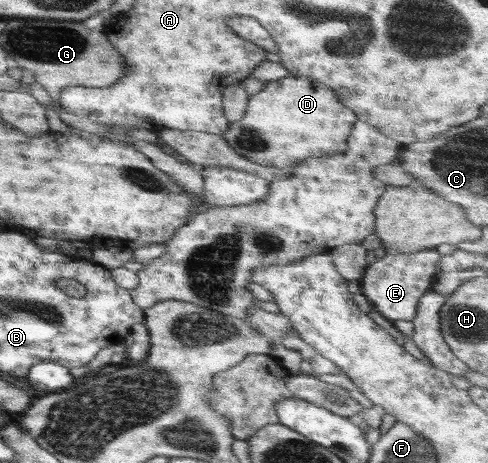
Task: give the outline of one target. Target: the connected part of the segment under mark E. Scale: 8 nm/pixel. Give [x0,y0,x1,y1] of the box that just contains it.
[359,248,441,322]

